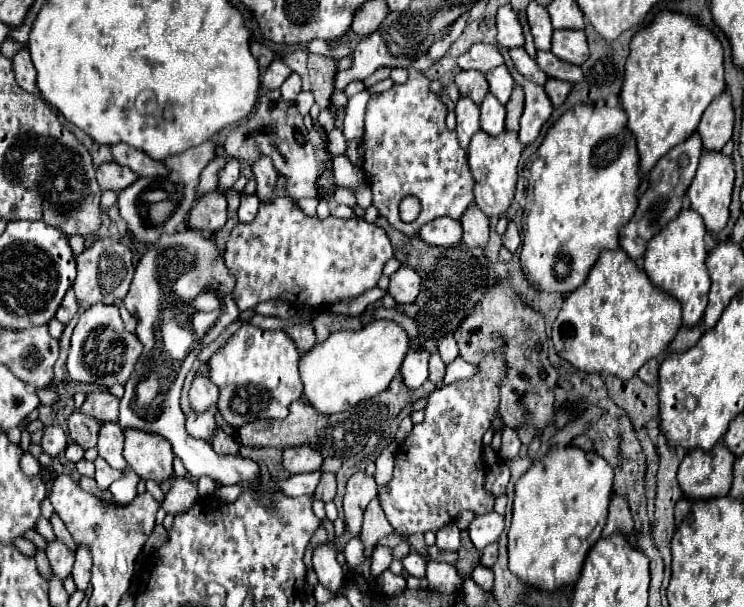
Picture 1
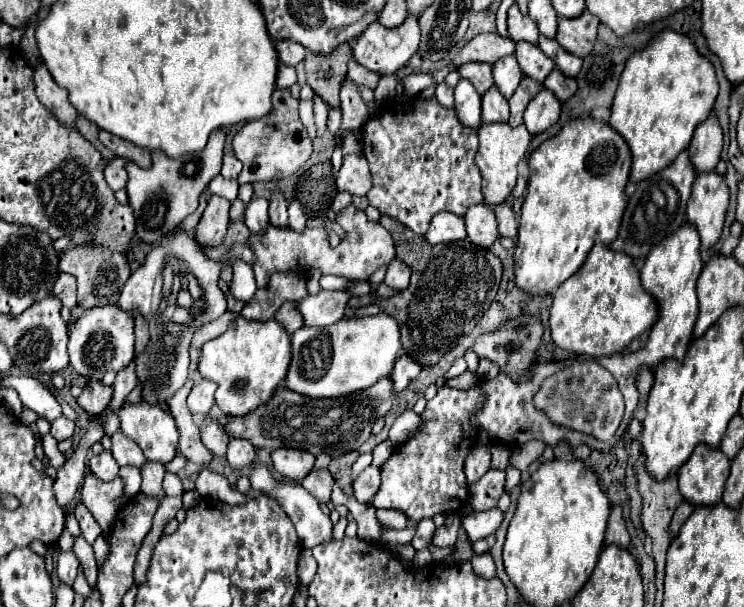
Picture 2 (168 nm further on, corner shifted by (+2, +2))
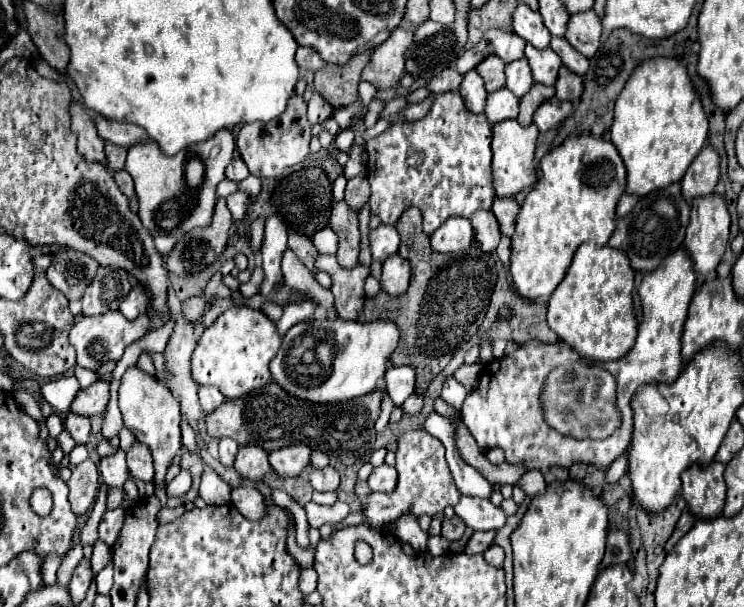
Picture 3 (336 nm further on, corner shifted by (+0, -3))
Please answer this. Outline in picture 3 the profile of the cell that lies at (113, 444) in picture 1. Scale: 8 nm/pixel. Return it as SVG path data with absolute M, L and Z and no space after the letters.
M133 443L127 451L127 465L131 471L131 477L141 481L153 481L153 459L151 451L143 443Z

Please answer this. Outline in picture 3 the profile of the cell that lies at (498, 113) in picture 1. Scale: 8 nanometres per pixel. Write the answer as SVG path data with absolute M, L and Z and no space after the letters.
M503 87L487 95L485 117L491 125L507 121L507 119L515 119L517 113L519 113L519 99L509 89Z

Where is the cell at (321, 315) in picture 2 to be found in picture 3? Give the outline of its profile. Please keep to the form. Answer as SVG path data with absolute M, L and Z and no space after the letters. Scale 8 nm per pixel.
M311 299L301 301L301 303L293 303L293 305L285 307L285 313L283 313L283 317L279 319L279 323L277 323L279 333L283 335L283 333L285 333L291 325L295 325L297 321L309 321L309 319L315 315L315 307L317 307L317 303L311 301Z

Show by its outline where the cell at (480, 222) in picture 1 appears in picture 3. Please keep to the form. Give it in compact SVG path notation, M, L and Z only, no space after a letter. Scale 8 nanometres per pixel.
M477 211L471 217L471 225L473 225L475 241L479 243L479 247L485 253L495 251L501 239L501 231L499 231L499 223L495 221L495 215L491 211Z

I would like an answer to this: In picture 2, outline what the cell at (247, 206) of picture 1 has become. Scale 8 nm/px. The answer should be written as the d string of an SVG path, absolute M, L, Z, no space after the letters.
M253 198L249 204L247 204L247 210L245 210L245 224L247 228L251 230L251 234L257 234L257 236L263 236L265 230L269 228L269 202L267 198Z

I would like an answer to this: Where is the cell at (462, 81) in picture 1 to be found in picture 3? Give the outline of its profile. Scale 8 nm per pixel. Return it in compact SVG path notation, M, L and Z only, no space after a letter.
M491 55L491 57L487 57L485 61L481 61L475 69L477 69L477 73L483 77L483 83L485 83L487 93L497 91L499 87L505 85L505 73L503 73L505 63L499 61L499 57Z

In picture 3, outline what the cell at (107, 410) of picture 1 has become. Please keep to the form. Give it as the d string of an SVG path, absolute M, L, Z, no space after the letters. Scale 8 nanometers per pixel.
M99 379L91 387L79 391L79 395L75 397L71 405L71 411L77 415L85 415L85 417L99 415L105 411L107 401L109 401L109 383Z

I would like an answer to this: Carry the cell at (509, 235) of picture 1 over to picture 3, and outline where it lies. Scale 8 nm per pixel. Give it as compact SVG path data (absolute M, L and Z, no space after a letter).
M513 197L507 199L495 199L491 211L495 213L499 225L501 225L501 233L511 237L515 233L515 217L519 213L519 205Z

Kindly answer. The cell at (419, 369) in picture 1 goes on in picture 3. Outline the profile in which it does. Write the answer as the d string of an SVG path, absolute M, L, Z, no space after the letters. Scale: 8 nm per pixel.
M409 365L403 367L389 367L385 373L385 383L391 401L395 407L401 407L403 401L415 391L415 371Z

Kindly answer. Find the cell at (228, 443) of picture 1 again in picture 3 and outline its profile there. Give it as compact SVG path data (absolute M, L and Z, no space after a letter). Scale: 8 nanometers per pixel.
M255 445L241 447L235 459L235 471L251 481L261 481L267 471L271 471L271 465L267 461L267 453L263 449L257 449Z

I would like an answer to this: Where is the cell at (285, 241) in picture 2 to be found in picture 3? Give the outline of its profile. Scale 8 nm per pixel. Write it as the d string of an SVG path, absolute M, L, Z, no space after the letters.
M379 225L369 231L369 251L375 261L383 263L399 249L399 233L391 225Z

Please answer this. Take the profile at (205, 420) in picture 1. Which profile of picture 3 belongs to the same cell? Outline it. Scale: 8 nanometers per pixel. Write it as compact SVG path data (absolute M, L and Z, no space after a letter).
M219 439L219 461L225 467L231 467L235 461L237 449L239 449L239 445L233 439Z

